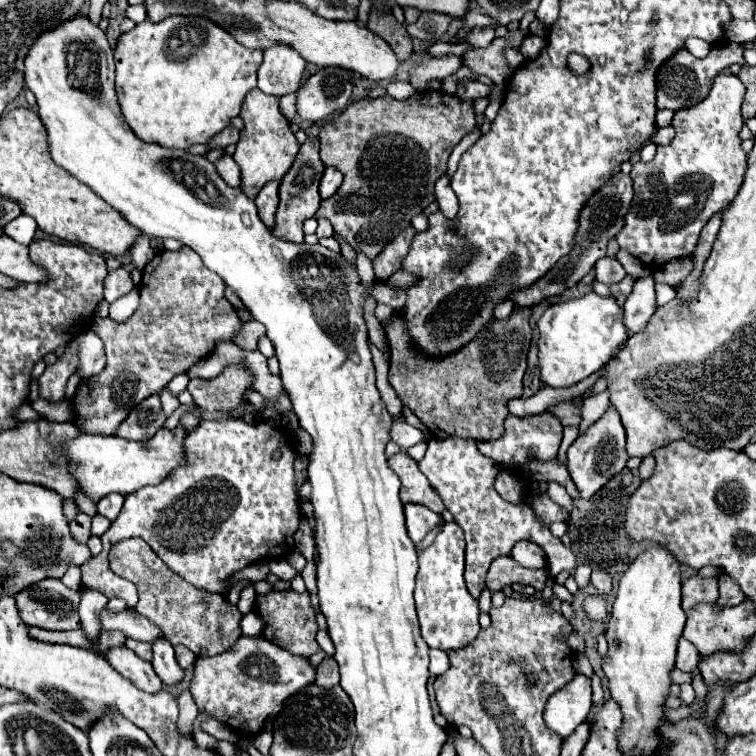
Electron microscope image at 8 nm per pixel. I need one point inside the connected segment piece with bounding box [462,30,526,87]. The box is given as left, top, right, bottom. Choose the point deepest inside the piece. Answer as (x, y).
(488, 61)

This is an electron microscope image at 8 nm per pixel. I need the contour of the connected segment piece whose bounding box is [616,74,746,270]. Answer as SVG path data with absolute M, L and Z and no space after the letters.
M718 74L706 100L688 110L675 112L672 126L676 138L668 146L658 146L652 162L636 162L632 166L634 200L616 242L622 250L650 264L652 270L670 260L690 256L706 218L724 210L738 194L746 172L746 154L738 138L744 124L740 114L742 100L742 80L734 74Z

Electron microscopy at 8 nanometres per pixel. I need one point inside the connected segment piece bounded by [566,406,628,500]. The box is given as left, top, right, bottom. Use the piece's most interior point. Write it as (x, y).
(599, 453)

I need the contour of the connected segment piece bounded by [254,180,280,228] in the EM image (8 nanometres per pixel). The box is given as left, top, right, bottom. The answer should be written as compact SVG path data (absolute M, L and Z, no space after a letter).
M272 180L268 182L260 194L256 196L256 206L258 206L258 214L260 214L260 220L270 228L274 224L274 214L276 214L276 208L278 208L278 186L280 182Z

